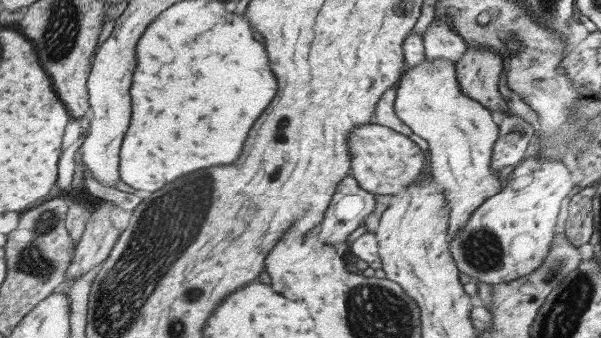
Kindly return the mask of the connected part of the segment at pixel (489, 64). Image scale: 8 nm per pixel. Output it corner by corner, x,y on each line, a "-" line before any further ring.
467,48
456,61
456,74
465,95
481,103
490,112
507,113
507,101
499,92
499,79
504,71
502,57
489,48

